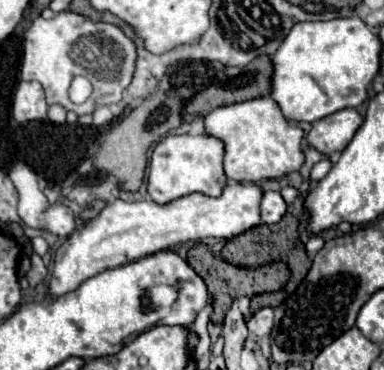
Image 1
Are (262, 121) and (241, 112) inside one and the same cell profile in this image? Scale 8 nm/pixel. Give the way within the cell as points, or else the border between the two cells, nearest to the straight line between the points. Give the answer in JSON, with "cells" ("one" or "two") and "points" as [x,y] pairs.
{"cells":"one","points":[[252,117]]}

